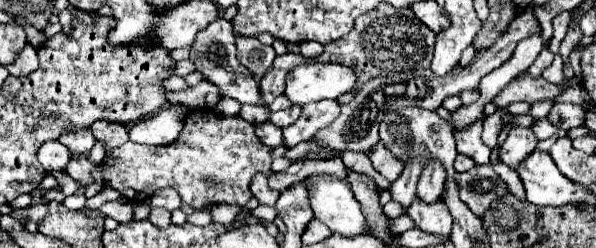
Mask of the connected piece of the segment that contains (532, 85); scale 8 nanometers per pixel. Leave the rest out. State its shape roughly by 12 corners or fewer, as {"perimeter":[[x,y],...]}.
{"perimeter":[[527,71],[509,81],[493,105],[503,109],[513,101],[543,101],[561,89]]}

